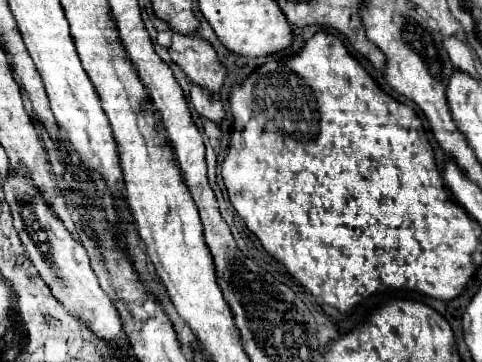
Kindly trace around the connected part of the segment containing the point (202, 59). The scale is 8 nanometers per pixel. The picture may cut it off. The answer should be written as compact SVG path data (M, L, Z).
M172 34L172 48L168 50L172 60L182 68L182 72L198 84L204 92L220 94L226 80L226 68L220 64L216 50L202 40L198 34Z

